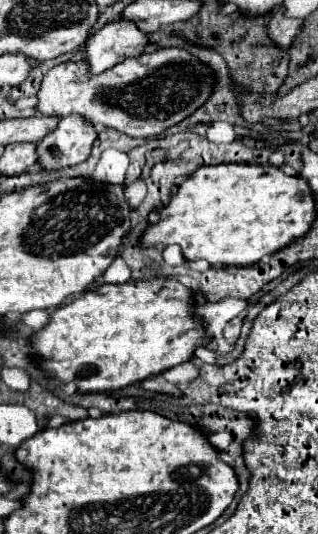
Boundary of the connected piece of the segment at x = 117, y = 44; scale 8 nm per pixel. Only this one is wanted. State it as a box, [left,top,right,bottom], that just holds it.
[82,19,148,75]

